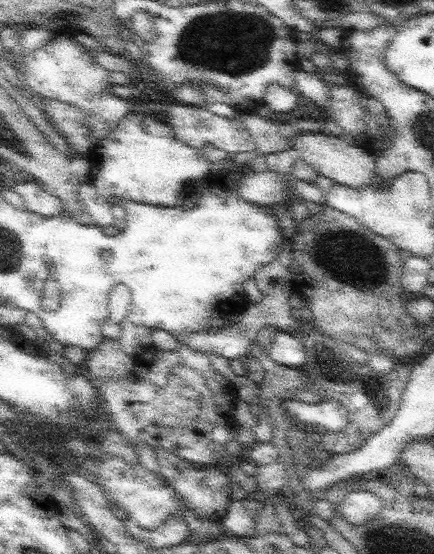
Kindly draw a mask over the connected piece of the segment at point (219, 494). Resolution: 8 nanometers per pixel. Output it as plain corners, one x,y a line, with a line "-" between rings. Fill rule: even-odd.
158,446
155,448
156,458
160,466
160,474
168,482
169,486
173,486
174,489
180,494
184,506
188,506
189,510
195,510
201,519
212,519
213,521
221,521
225,518
227,507
231,500
231,475
221,472
221,470
214,470
212,468
205,468
201,466
201,469
197,469
193,466
193,462
189,462
186,458
181,458
174,452
169,452
164,448

